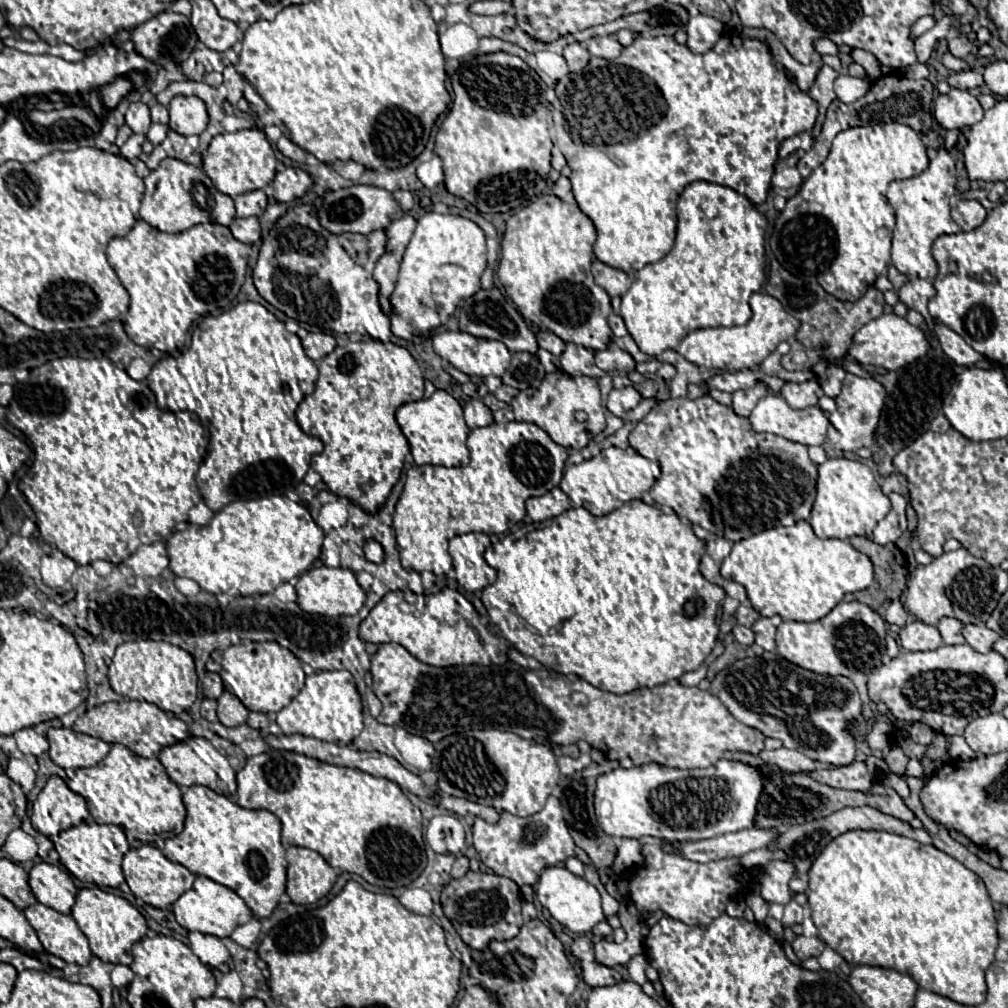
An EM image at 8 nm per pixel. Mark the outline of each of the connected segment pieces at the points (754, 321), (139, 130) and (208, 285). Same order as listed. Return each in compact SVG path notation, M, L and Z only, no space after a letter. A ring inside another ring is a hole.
M762 292L752 294L750 308L754 316L744 326L730 326L730 328L702 328L690 332L678 346L678 352L696 366L704 366L706 370L728 370L736 372L742 368L758 368L758 364L776 350L782 340L790 340L796 330L800 328L800 320L790 316L782 304Z
M134 102L126 112L126 124L134 134L146 134L150 128L150 110L144 102Z
M138 220L136 226L124 238L110 240L106 248L106 256L110 266L118 274L120 282L130 294L130 310L124 320L126 334L138 346L176 354L184 348L186 342L184 338L196 318L206 314L222 314L232 306L234 298L240 292L240 286L244 284L250 246L238 242L226 226L214 222L192 226L190 230L180 234L166 234L152 228L144 220Z

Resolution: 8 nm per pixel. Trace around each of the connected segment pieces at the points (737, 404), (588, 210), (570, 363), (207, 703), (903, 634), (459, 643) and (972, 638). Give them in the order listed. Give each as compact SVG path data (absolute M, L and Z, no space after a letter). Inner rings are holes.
M756 384L754 388L750 388L750 390L736 390L732 396L734 396L734 404L732 404L732 408L734 408L734 412L738 414L738 416L750 416L750 412L752 412L752 408L758 404L758 400L760 398L764 398L768 394L768 390L766 390L766 386L764 384Z
M734 32L728 36L722 36L716 46L712 50L708 50L706 54L694 54L688 50L688 46L678 44L672 36L658 36L658 38L636 38L628 48L624 48L624 52L614 58L614 60L604 60L604 58L590 58L588 62L590 70L586 70L590 76L586 78L586 72L578 72L578 74L570 74L564 80L560 80L556 84L556 92L562 104L562 118L564 122L556 122L556 140L558 140L558 148L562 150L562 154L566 156L568 166L572 168L572 192L574 198L580 206L580 210L594 222L596 232L598 232L598 240L594 244L594 254L600 262L624 270L626 274L632 274L634 270L644 268L646 264L658 262L660 258L664 258L676 238L676 202L682 194L682 190L698 180L706 180L706 182L714 182L720 186L728 186L732 190L736 190L738 194L746 196L750 202L754 204L762 204L768 196L768 190L772 186L772 174L776 168L776 160L778 160L778 148L786 138L792 138L796 134L802 134L806 130L812 130L816 116L818 116L818 106L816 102L808 96L808 92L800 90L796 82L792 82L786 72L782 68L778 68L774 64L772 52L768 42L764 40L756 40L756 38L744 38L742 34Z
M568 342L564 352L560 354L560 364L562 370L568 372L570 376L584 376L584 374L592 378L604 376L604 372L594 364L594 352L586 350L584 346L576 346L572 342Z
M204 698L202 704L200 704L200 714L208 720L208 722L216 722L216 700L210 700L210 698Z
M910 622L900 630L900 644L912 652L924 652L924 650L936 650L944 642L936 626L924 622Z
M442 590L438 594L388 592L362 620L360 640L372 644L396 642L402 644L414 658L432 666L458 664L502 664L506 654L498 648L496 638L480 622L474 606L458 590ZM402 602L408 606L402 608Z
M966 624L962 630L966 642L976 650L976 652L990 652L994 642L998 640L998 634L986 626L976 626L976 624Z

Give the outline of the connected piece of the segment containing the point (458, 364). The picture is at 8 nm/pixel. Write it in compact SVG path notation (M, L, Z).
M456 330L456 332L438 332L432 338L432 344L434 344L434 352L442 360L450 362L454 368L462 370L468 376L480 376L480 378L486 378L486 376L492 376L492 374L494 376L502 376L506 372L506 368L510 366L510 352L498 340L476 338L476 336L468 334L468 332Z

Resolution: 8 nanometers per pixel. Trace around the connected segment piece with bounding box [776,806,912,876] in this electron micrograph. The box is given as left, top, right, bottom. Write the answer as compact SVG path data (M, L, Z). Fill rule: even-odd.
M862 806L862 808L842 808L842 810L838 810L838 812L834 812L826 818L812 820L808 824L800 824L800 826L792 826L786 832L780 834L776 848L782 848L788 854L788 860L796 864L796 874L804 876L810 870L812 862L818 858L818 854L824 850L824 846L828 846L828 842L832 842L832 838L838 838L840 834L844 834L848 830L884 830L884 832L892 832L892 834L912 838L912 826L910 824L896 820L894 816L882 814L876 808Z

